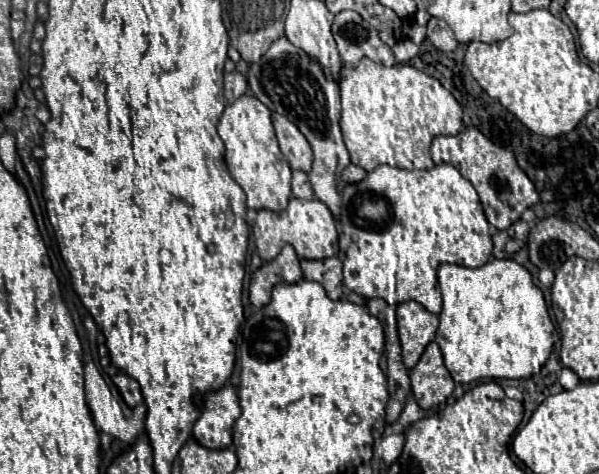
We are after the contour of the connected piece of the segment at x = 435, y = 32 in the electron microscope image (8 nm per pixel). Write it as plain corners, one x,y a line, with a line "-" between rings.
432,17
428,21
428,39
440,51
454,51
458,47
458,41
456,41
454,31
448,27
446,21
436,19
436,17

